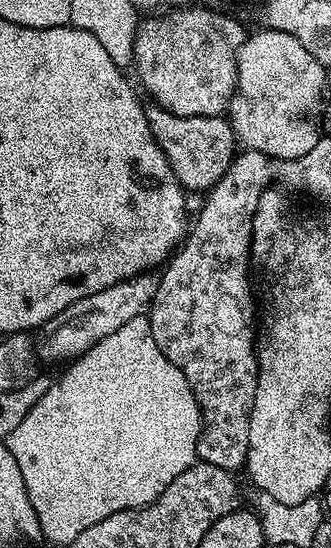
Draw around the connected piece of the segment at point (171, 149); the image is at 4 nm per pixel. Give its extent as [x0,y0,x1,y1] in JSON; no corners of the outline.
[146,104,236,194]

